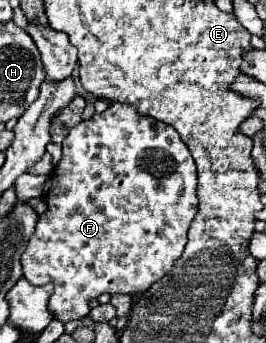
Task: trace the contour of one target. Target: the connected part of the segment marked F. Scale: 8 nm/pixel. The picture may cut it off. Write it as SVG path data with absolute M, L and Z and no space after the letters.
M111 102L103 114L95 114L91 120L85 120L79 126L71 128L61 146L63 146L63 156L51 174L51 188L45 196L47 212L39 216L35 232L21 256L21 264L23 264L23 274L31 284L35 286L41 286L47 282L55 284L55 292L49 298L49 310L55 314L57 320L69 322L69 320L85 318L91 310L89 302L105 292L107 294L121 292L129 296L145 294L157 280L161 280L167 272L171 272L173 264L177 262L177 258L181 256L187 244L187 230L193 222L193 216L197 214L197 166L189 148L185 146L181 136L177 136L175 128L169 128L167 124L161 124L151 116L141 116L135 108L129 108L129 104L117 104L117 102Z

